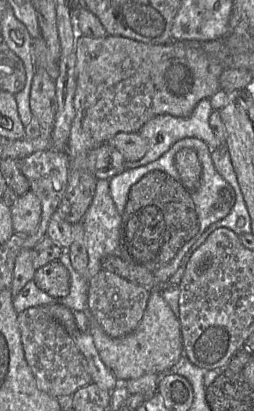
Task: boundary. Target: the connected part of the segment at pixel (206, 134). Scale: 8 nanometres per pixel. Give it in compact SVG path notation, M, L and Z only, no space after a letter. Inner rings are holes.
M205 98L198 102L189 117L182 118L164 114L147 121L138 134L148 141L149 150L139 161L125 162L124 170L144 166L157 160L175 142L183 138L198 138L204 141L211 150L224 149L209 124L212 111L210 99Z

